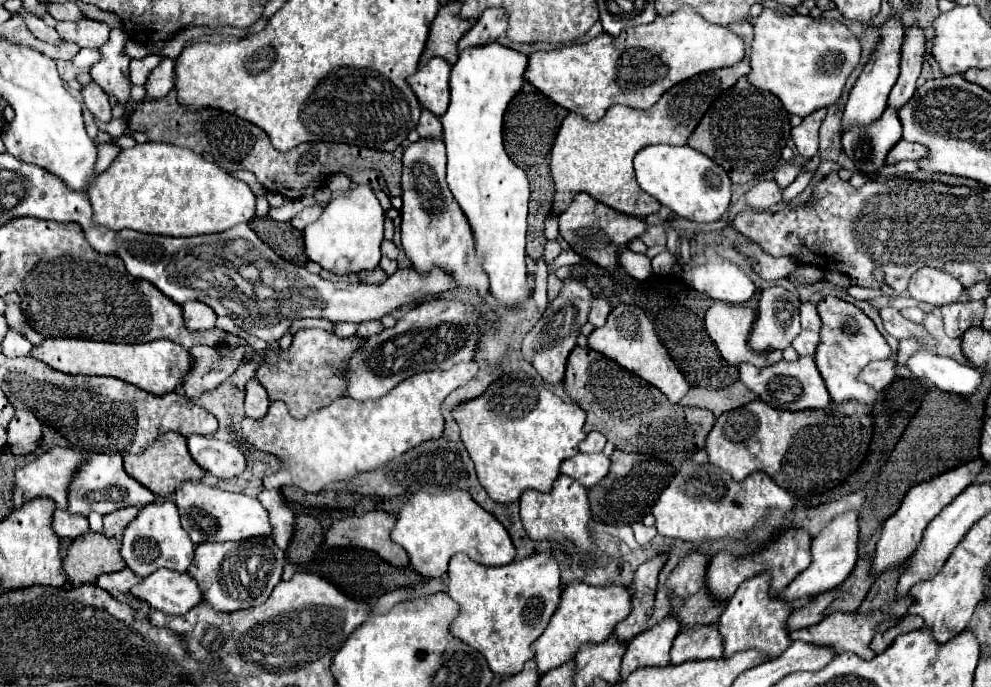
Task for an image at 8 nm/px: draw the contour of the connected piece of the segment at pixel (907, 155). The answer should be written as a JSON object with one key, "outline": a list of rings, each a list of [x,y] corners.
{"outline":[[[899,140],[891,148],[891,152],[887,156],[887,164],[891,166],[891,164],[897,164],[901,160],[921,160],[927,154],[929,154],[929,150],[923,144],[913,144],[913,142],[907,142],[907,140]]]}

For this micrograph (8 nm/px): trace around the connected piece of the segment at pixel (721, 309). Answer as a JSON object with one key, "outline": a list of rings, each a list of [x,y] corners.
{"outline":[[[715,302],[707,314],[705,314],[705,328],[711,336],[711,340],[717,344],[721,356],[729,362],[729,364],[741,364],[741,362],[751,362],[755,366],[769,366],[781,360],[781,352],[779,350],[771,350],[771,352],[753,352],[747,344],[749,340],[749,332],[751,326],[755,322],[755,312],[747,306],[731,306],[731,304],[723,304],[723,302]]]}

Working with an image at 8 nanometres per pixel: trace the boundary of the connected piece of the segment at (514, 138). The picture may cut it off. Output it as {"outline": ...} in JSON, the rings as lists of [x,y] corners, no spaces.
{"outline":[[[527,80],[517,96],[511,100],[511,106],[505,112],[505,150],[511,160],[523,168],[531,180],[531,200],[529,200],[529,232],[527,232],[527,252],[531,258],[539,258],[543,252],[545,236],[543,236],[543,222],[551,214],[553,196],[555,196],[555,182],[549,172],[549,156],[555,134],[569,112],[533,88]]]}

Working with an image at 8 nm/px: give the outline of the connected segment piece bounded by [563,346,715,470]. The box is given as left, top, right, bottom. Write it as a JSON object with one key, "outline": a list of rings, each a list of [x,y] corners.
{"outline":[[[575,346],[567,362],[563,386],[569,398],[587,414],[585,432],[597,430],[619,450],[651,454],[669,462],[677,470],[705,446],[705,438],[715,424],[713,412],[703,408],[683,408],[669,402],[661,390],[591,348]]]}

